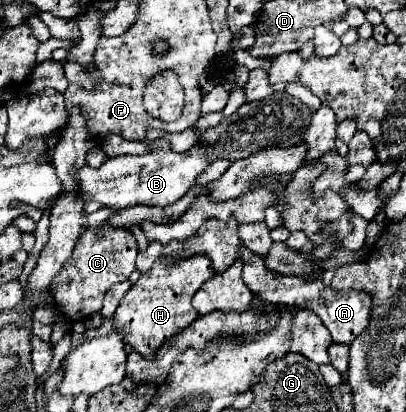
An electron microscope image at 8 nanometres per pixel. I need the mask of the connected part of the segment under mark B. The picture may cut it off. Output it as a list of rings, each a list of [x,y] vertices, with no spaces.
[[[154,141],[152,151],[146,155],[122,155],[108,159],[102,167],[82,167],[72,173],[82,187],[86,201],[98,201],[112,211],[120,211],[132,205],[168,205],[186,195],[194,185],[196,177],[208,167],[206,155],[200,153],[198,147],[192,147],[186,153],[170,151],[166,141]]]

